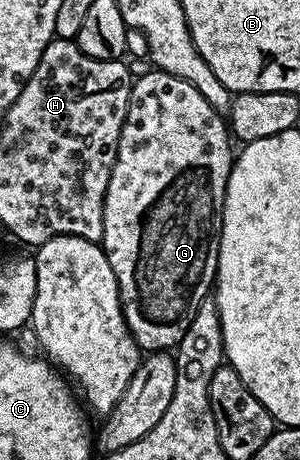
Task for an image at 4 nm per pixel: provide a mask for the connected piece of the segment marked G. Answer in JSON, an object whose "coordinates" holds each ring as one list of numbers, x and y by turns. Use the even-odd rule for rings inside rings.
{"coordinates":[[149,69,142,76,133,80,130,89,130,104,124,125,120,129,116,161,112,165,112,177,108,177,108,189,104,197,104,233,100,244,102,251,108,257,108,265,112,265,112,273,116,273,116,285,120,289,122,312,126,318,132,337,138,342,143,352,169,352,177,348,184,337,188,325,192,325,192,317,196,317,196,309,211,294,214,276,218,274,218,238,222,232,222,210,226,186,230,176,230,167,236,158,235,152,230,152,231,132,228,123,220,113,204,99,204,94,190,84,188,80,173,76,157,69]]}

